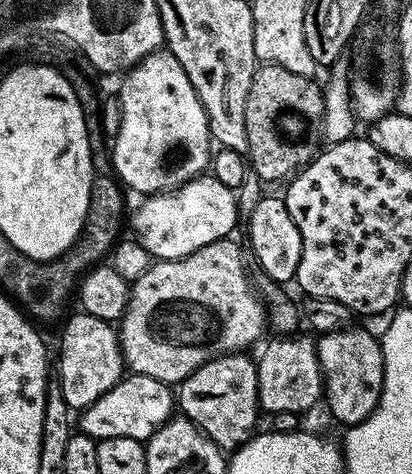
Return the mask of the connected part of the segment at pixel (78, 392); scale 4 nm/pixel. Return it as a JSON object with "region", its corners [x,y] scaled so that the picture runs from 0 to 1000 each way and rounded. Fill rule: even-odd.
{"region":[[[184,656],[184,662],[155,686],[155,705],[146,711],[146,787],[141,802],[148,812],[148,829],[158,838],[158,850],[175,867],[201,867],[218,859],[233,842],[248,842],[257,825],[267,825],[303,793],[306,772],[301,751],[291,738],[291,715],[284,696],[269,684],[228,665],[201,656]]]}

